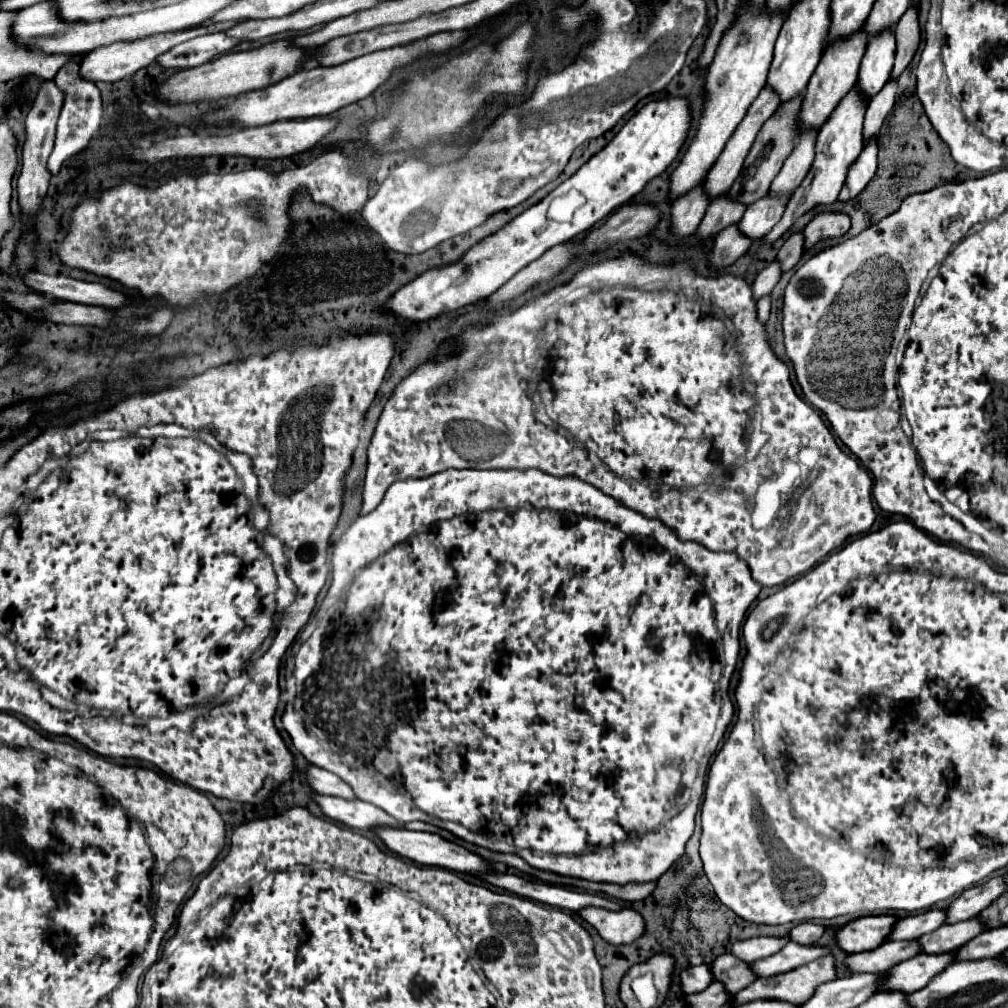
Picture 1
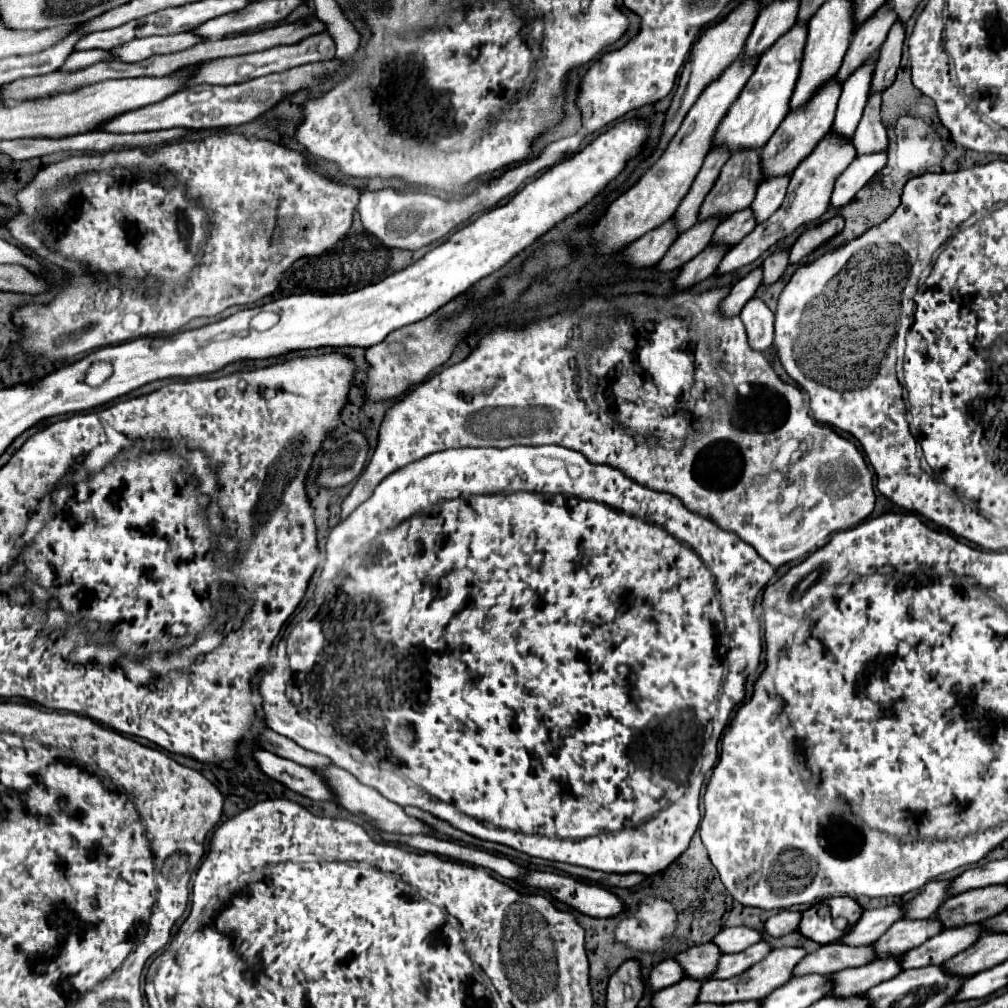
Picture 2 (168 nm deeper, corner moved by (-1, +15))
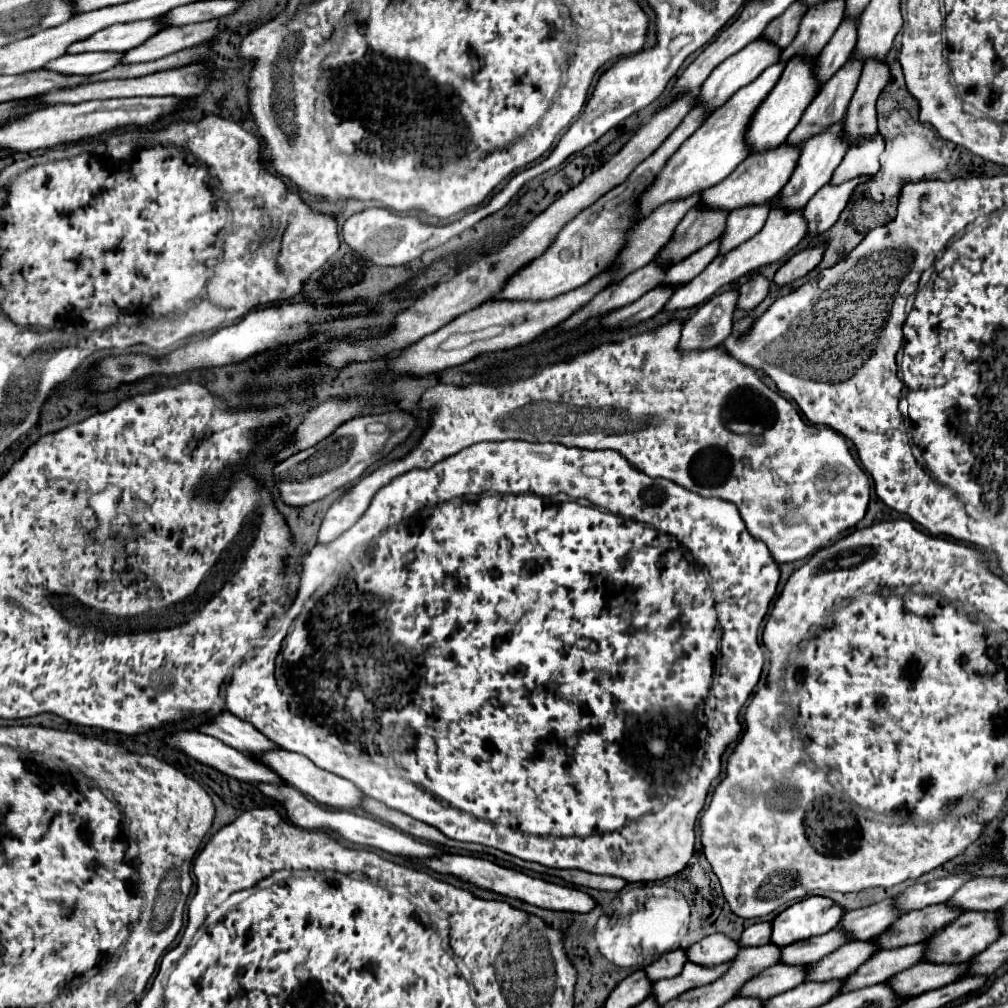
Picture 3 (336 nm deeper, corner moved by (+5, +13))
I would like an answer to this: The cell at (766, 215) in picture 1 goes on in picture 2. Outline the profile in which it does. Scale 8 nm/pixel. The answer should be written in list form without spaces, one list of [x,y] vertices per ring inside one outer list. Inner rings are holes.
[[[750,208],[740,210],[736,216],[732,214],[730,220],[726,218],[722,224],[718,224],[716,232],[714,232],[714,240],[710,242],[712,246],[736,246],[746,234],[750,234],[754,230],[754,216],[750,212]]]

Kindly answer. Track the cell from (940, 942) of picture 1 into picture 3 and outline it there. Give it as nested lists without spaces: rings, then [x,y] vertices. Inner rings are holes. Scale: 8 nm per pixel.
[[[874,938],[864,942],[850,942],[848,946],[836,950],[836,954],[828,954],[828,958],[816,962],[816,974],[812,974],[812,978],[808,980],[824,982],[832,978],[846,978],[856,972],[866,960],[870,960],[876,952],[880,952],[880,946]]]

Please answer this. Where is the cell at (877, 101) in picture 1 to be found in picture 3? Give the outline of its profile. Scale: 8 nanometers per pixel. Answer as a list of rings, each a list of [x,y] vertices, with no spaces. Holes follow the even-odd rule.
[[[874,134],[870,138],[858,138],[852,144],[852,150],[844,156],[840,166],[832,176],[832,184],[840,184],[844,180],[856,178],[860,174],[876,174],[880,170],[880,154],[884,152],[882,134]]]

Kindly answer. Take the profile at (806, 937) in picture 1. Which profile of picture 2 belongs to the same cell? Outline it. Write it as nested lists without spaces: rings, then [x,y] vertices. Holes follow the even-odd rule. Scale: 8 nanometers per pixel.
[[[782,910],[774,916],[770,916],[764,924],[764,932],[768,936],[784,936],[794,932],[794,928],[798,928],[798,920],[800,920],[800,912],[790,912],[790,910]]]

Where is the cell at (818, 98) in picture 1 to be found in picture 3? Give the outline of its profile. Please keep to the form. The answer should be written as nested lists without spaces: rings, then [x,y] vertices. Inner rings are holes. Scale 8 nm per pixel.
[[[782,142],[776,148],[752,152],[724,182],[702,192],[702,204],[710,208],[720,208],[720,210],[734,210],[740,206],[762,204],[762,202],[772,200],[784,188],[784,182],[788,182],[788,178],[792,176],[792,170],[796,170],[800,150],[802,150],[800,144]]]

